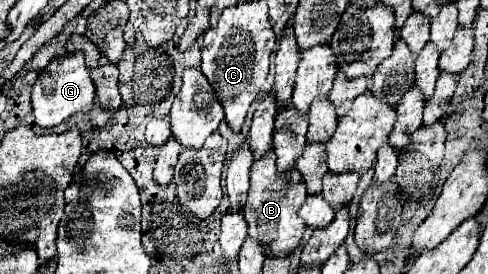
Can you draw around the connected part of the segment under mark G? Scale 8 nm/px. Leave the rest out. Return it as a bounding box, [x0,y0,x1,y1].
[31,54,95,128]

